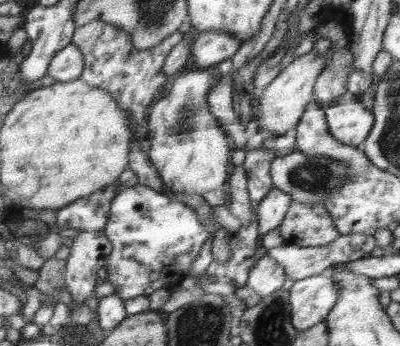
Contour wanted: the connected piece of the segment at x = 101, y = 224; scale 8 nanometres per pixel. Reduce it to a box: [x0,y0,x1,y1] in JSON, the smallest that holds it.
[57,168,139,233]

